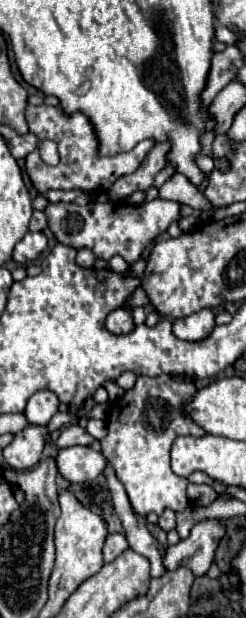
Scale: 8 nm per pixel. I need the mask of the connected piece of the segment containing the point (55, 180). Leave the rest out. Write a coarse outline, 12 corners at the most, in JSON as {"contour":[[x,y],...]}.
{"contour":[[27,106],[29,130],[53,140],[61,162],[25,158],[41,194],[75,188],[105,194],[135,172],[155,140],[99,156],[83,112]]}

